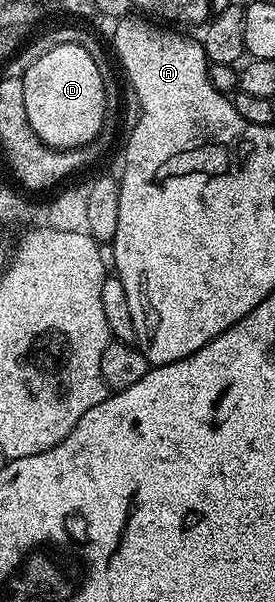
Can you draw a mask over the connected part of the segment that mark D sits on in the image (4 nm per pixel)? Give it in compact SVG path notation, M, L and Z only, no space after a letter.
M67 41L45 51L22 75L23 106L25 115L29 115L29 127L54 149L80 149L103 129L107 114L105 87L96 54L89 50L87 45Z

